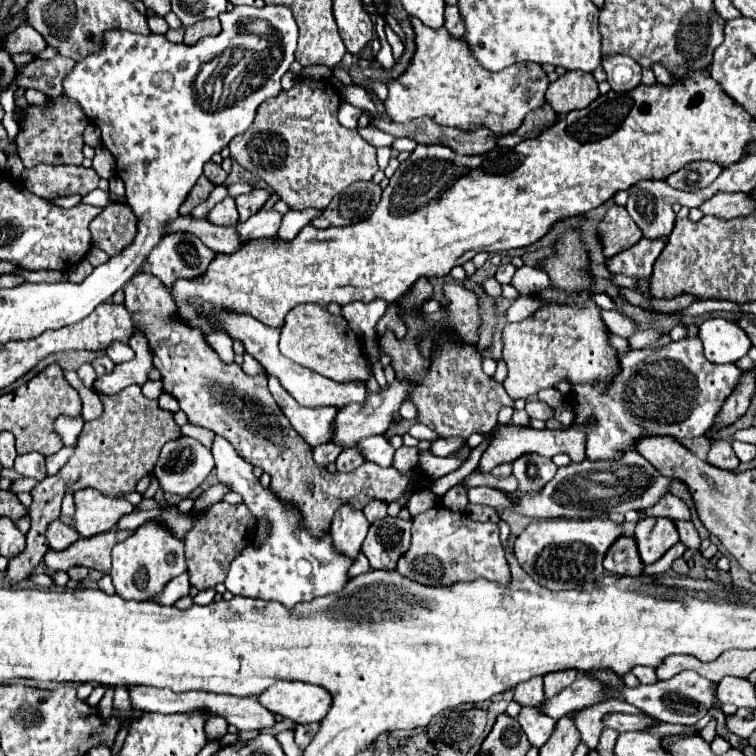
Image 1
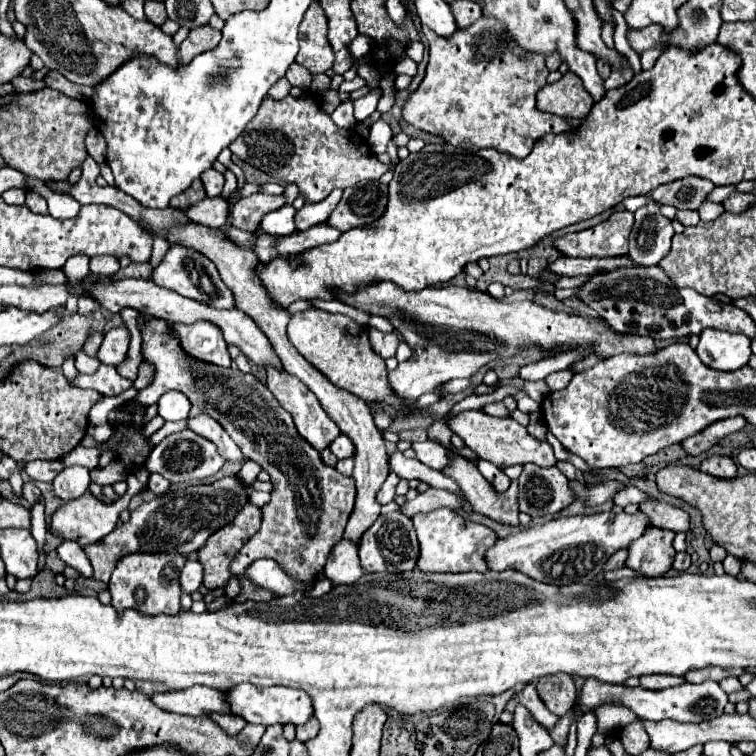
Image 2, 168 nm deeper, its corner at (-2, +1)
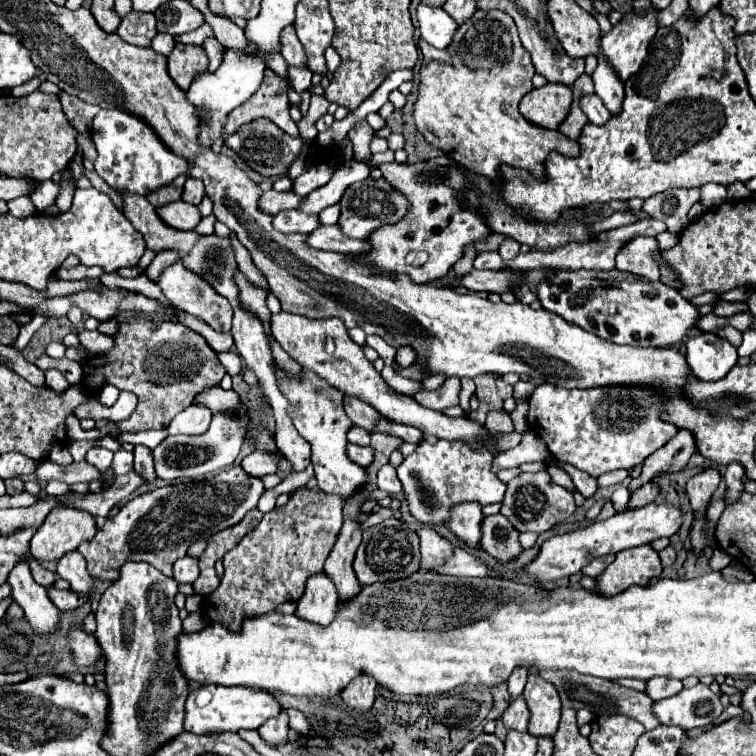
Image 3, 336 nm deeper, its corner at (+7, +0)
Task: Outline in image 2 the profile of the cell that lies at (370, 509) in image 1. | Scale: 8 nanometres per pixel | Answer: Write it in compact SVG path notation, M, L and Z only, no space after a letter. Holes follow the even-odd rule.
M389 472L389 476L387 476L385 484L381 486L381 490L379 490L379 494L377 494L377 502L379 502L379 504L389 504L389 502L393 502L397 482L399 482L397 474L395 474L395 472Z

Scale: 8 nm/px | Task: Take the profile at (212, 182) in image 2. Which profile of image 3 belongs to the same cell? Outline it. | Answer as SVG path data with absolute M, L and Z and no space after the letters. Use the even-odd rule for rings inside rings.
M188 177L186 185L184 185L184 197L182 201L186 203L192 203L192 205L198 205L202 199L204 199L206 191L204 191L204 183L200 179L194 179L194 177Z

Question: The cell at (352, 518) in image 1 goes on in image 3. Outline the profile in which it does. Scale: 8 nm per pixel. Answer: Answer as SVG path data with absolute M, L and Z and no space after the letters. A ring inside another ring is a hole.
M326 571L314 573L308 577L306 591L302 599L298 601L296 615L304 617L306 621L328 625L336 613L338 605L338 593L334 581L326 575Z

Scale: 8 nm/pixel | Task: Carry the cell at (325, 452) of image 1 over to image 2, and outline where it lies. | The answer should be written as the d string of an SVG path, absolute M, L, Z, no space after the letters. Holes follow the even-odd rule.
M337 436L337 440L333 440L333 444L329 446L331 452L337 456L337 458L349 458L353 456L355 448L353 448L353 442L347 438L347 436Z

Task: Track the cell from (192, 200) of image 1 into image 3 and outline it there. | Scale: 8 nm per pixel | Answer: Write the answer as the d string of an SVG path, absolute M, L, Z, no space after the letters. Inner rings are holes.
M176 177L176 181L172 181L172 185L164 185L164 189L150 193L148 201L152 201L154 207L164 207L172 201L180 201L180 197L184 193L184 181L186 181L186 177Z

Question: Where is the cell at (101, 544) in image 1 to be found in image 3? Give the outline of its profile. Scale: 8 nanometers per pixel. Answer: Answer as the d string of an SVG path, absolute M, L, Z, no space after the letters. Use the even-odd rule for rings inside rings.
M238 465L198 483L166 485L128 501L114 517L108 517L96 537L80 545L78 551L88 563L88 573L98 581L114 581L120 565L132 559L146 561L158 571L172 575L174 561L186 555L194 539L206 541L210 535L242 521L246 511L258 505L262 491L262 481L248 477Z

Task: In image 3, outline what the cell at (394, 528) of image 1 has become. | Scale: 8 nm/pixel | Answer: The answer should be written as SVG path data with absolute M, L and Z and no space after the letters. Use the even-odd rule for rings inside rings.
M372 525L364 529L362 543L356 551L354 559L354 571L360 581L360 585L370 585L370 583L386 583L394 579L408 577L418 571L420 563L420 551L418 551L418 535L406 527L382 527L382 525Z

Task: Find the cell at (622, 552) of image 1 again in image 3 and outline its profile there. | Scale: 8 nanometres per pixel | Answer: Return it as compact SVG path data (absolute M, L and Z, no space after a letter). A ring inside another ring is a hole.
M604 555L604 557L598 557L596 561L592 561L590 565L586 565L582 569L582 575L590 575L590 577L598 577L610 563L614 561L614 555Z

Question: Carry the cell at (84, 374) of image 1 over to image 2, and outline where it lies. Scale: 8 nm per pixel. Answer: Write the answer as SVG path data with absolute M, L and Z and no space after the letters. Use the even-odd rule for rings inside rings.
M79 350L77 356L75 356L75 366L77 366L79 372L95 372L95 370L99 368L99 364L101 364L101 362L99 362L97 358L87 356L83 350Z

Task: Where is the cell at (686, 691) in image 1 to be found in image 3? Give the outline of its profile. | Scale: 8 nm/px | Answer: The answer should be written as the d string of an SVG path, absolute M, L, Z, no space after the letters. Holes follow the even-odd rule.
M704 683L692 689L682 689L680 693L652 703L652 713L664 725L680 725L684 729L694 729L708 725L722 713L720 697Z

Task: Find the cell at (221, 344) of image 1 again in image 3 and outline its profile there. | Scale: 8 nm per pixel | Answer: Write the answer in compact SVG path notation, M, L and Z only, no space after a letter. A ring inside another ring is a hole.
M126 317L120 333L114 339L116 347L104 355L88 359L84 367L84 389L92 395L106 383L116 385L120 391L138 395L138 407L128 421L118 423L122 431L164 429L174 415L188 407L200 389L220 383L226 375L224 365L212 351L208 341L178 321L156 321L150 317Z

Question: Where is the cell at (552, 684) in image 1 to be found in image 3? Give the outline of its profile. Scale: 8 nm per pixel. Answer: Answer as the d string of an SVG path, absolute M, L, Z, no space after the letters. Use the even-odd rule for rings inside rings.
M530 673L522 697L526 699L532 713L528 731L536 737L552 737L560 721L560 695L556 687L542 679L538 673Z

